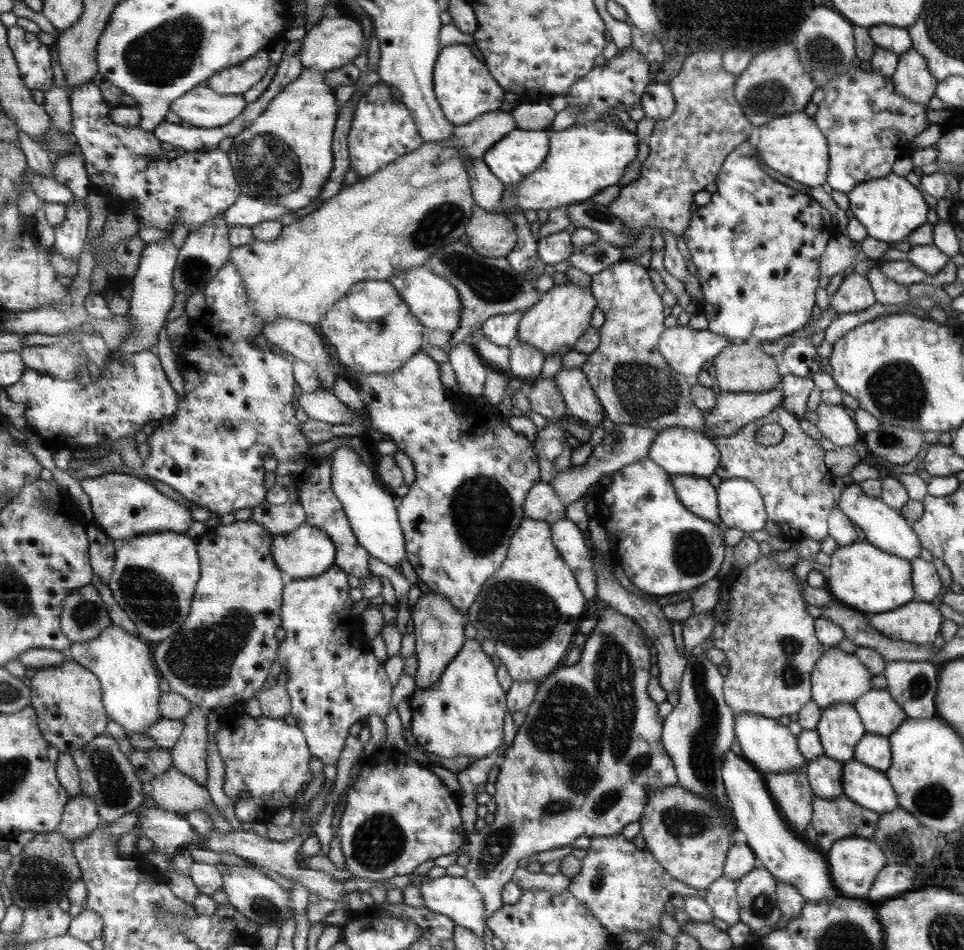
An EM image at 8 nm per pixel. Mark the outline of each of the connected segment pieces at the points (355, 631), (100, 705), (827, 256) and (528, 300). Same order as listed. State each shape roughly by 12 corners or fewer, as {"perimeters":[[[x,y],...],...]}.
{"perimeters":[[[345,572],[282,591],[288,718],[335,765],[391,684]],[[69,659],[36,670],[43,736],[71,755],[107,734],[101,681]],[[833,236],[822,256],[822,275],[828,280],[855,263],[854,242]],[[458,241],[424,266],[462,298],[461,326],[442,348],[469,341],[487,318],[525,312],[533,282],[505,258]]]}

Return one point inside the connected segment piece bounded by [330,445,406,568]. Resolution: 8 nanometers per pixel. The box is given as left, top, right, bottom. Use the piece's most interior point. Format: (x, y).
(369, 510)

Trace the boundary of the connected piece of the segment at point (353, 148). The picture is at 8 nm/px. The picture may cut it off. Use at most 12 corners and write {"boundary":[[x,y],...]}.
{"boundary":[[379,82],[366,87],[347,137],[357,178],[414,151],[410,110]]}

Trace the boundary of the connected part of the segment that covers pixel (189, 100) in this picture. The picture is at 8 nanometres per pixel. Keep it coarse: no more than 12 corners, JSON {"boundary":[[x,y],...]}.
{"boundary":[[193,87],[170,105],[191,127],[217,128],[240,116],[241,95]]}

